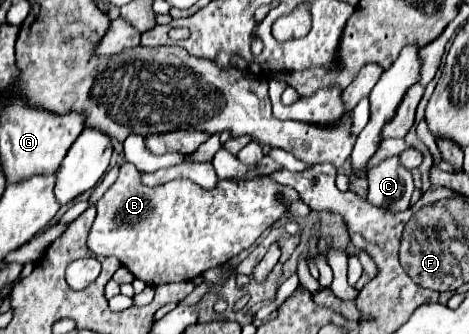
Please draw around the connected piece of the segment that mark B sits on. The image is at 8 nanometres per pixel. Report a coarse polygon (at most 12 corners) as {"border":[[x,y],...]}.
{"border":[[132,163],[88,235],[146,285],[192,281],[290,217],[269,177],[146,187]]}

